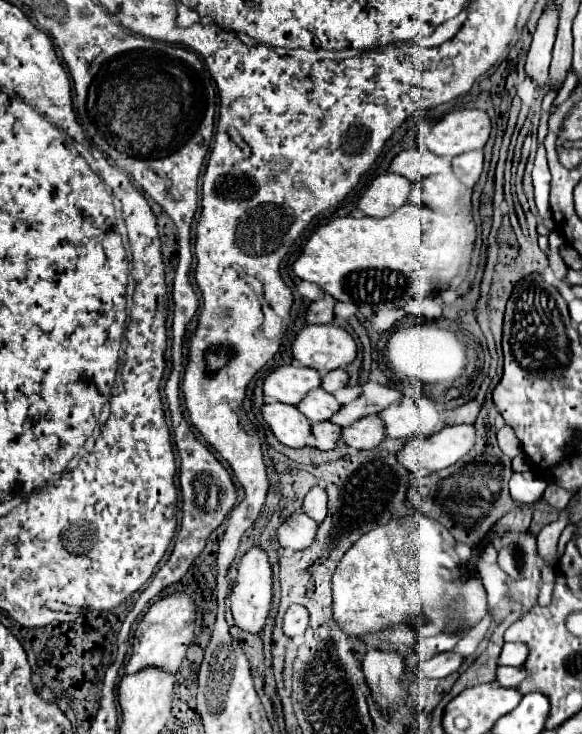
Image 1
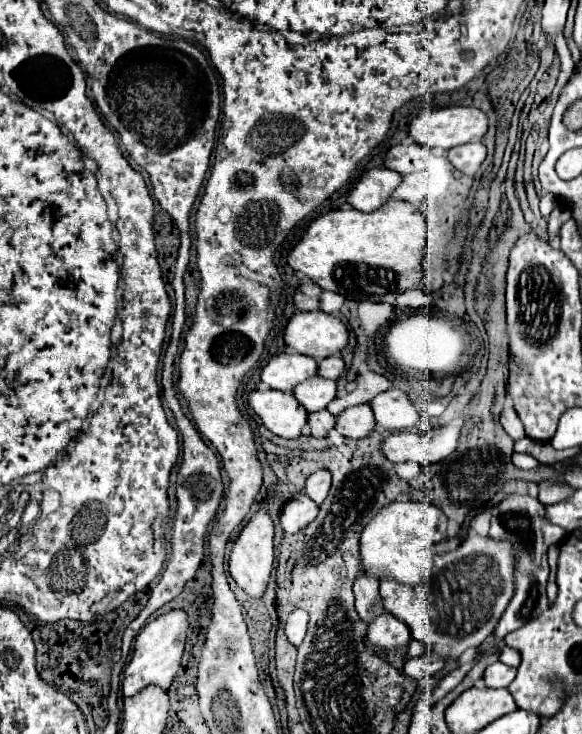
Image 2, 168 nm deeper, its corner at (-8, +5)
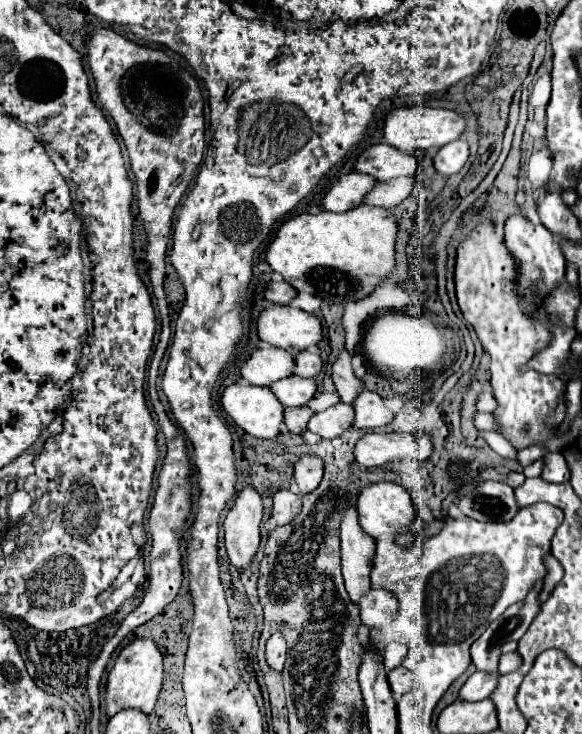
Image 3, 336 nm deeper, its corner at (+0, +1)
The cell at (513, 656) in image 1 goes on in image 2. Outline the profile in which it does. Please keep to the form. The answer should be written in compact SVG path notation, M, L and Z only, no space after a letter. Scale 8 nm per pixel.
M506 646L506 648L500 652L500 662L504 662L504 664L516 668L516 666L520 666L520 652Z

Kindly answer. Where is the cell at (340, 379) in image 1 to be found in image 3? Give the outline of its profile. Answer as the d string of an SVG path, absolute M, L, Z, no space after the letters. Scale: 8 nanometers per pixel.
M318 350L300 352L296 356L296 370L294 370L294 374L304 376L304 378L314 378L314 376L318 376L320 370L322 370L322 358L320 358Z

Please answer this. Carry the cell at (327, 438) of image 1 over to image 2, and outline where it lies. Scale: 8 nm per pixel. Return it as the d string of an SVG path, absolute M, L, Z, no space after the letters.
M328 410L308 414L308 428L314 438L326 438L328 432L334 428L334 424L336 424L336 420Z

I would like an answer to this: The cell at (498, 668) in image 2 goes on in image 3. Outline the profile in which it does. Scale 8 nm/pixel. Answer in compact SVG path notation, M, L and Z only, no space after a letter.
M474 672L462 686L460 698L470 702L488 698L496 690L498 678L500 678L500 672Z

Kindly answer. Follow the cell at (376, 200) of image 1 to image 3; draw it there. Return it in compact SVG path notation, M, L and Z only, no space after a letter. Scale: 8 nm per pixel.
M350 172L340 176L340 180L326 192L322 204L330 212L348 212L364 202L364 196L376 186L376 180L368 174Z

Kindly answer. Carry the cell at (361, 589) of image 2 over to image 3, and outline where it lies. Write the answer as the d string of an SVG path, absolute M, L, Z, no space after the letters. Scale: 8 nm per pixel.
M350 506L344 512L344 520L340 526L340 538L342 538L342 576L348 590L348 596L354 604L360 604L360 600L370 590L370 570L372 570L372 556L374 556L374 540L370 536L364 536L356 508Z

